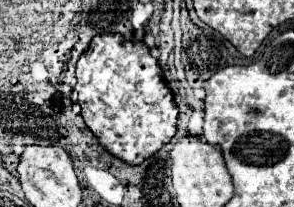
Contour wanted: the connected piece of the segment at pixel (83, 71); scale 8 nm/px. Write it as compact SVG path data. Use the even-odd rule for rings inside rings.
M104 33L96 35L88 49L82 53L76 65L76 91L78 91L78 103L82 107L82 117L88 129L98 137L100 145L104 145L112 155L118 159L140 165L144 159L154 155L162 145L166 145L174 133L176 133L176 121L178 121L178 105L174 103L172 91L168 89L162 69L152 57L150 49L144 43L128 41L118 33Z

